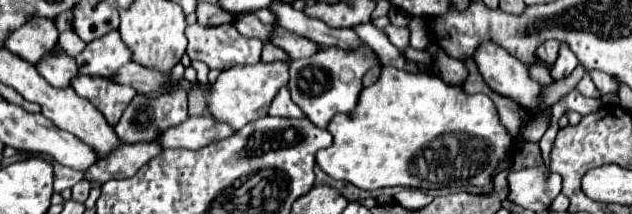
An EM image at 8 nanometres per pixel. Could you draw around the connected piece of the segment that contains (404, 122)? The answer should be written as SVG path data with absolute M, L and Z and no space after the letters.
M383 67L381 75L379 75L379 81L375 85L363 89L355 113L351 113L351 117L335 115L327 129L333 135L333 145L317 151L319 167L333 179L345 179L345 181L351 181L357 187L369 189L369 191L375 191L375 189L381 189L381 187L395 187L395 185L417 187L417 189L459 189L459 187L467 187L467 185L487 187L487 185L493 183L493 173L499 167L499 163L503 159L511 159L511 155L515 151L515 139L505 129L505 125L499 121L497 107L487 95L483 95L483 93L467 95L461 85L447 85L439 75L433 75L433 73L409 73L409 71L401 71L401 69L395 69L395 67Z

